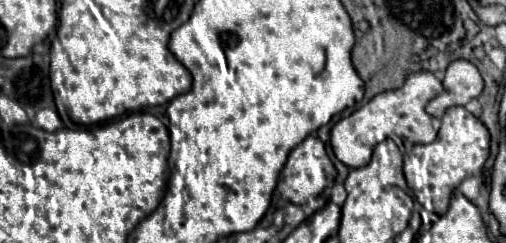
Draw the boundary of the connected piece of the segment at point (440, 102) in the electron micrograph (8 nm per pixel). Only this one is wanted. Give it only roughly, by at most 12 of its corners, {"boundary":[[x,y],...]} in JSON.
{"boundary":[[469,60],[447,66],[443,92],[427,104],[441,118],[483,92],[483,78]]}

